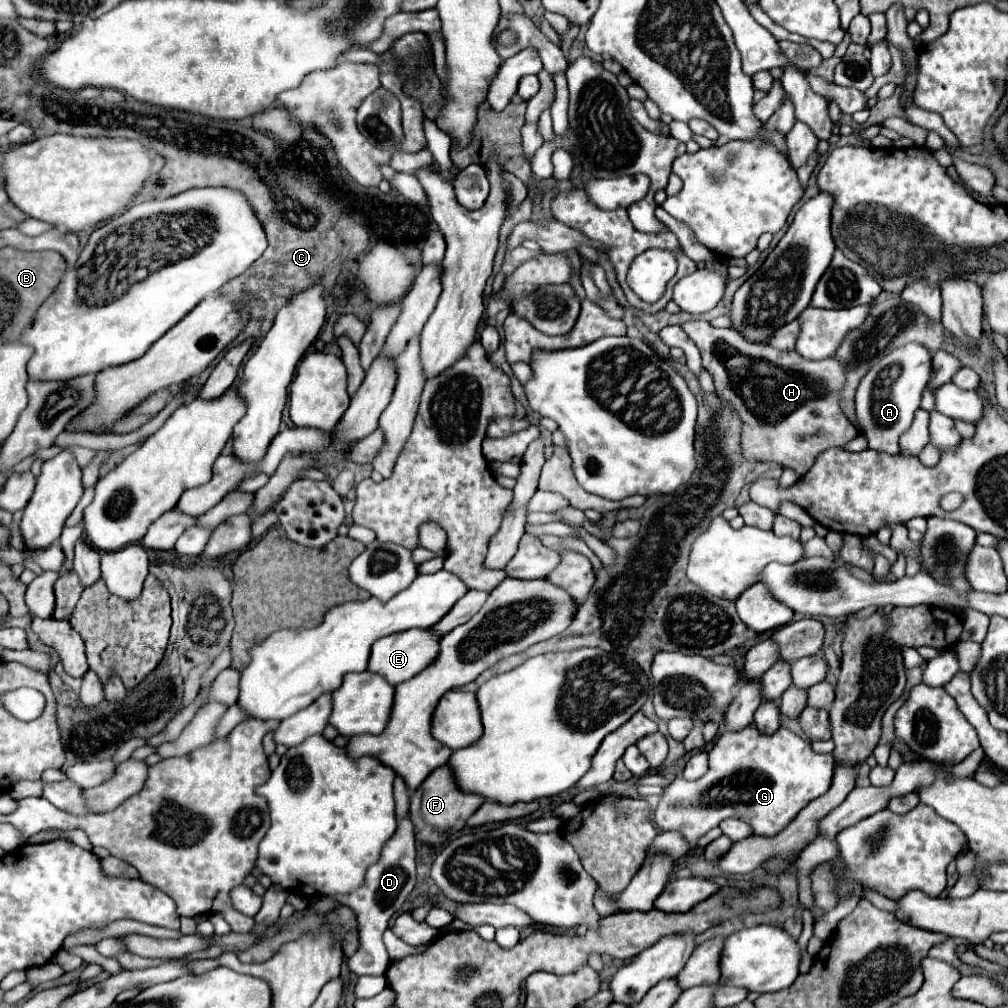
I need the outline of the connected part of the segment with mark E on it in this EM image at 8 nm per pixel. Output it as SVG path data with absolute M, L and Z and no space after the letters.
M411 628L405 632L385 636L373 644L367 670L385 676L391 684L397 686L401 682L411 680L419 672L423 672L439 656L439 642L441 642L441 636L433 628Z

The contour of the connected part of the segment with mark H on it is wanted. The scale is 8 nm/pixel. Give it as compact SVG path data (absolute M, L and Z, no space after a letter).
M687 322L683 324L687 336L697 344L703 358L703 368L713 376L717 394L729 402L731 408L743 420L743 456L747 460L773 460L779 462L783 468L793 468L799 474L805 474L815 458L835 446L845 446L857 436L855 426L843 416L839 410L839 398L843 388L845 368L835 358L825 360L805 360L797 356L795 350L775 350L767 344L757 344L735 332L733 328L713 328L709 322Z

